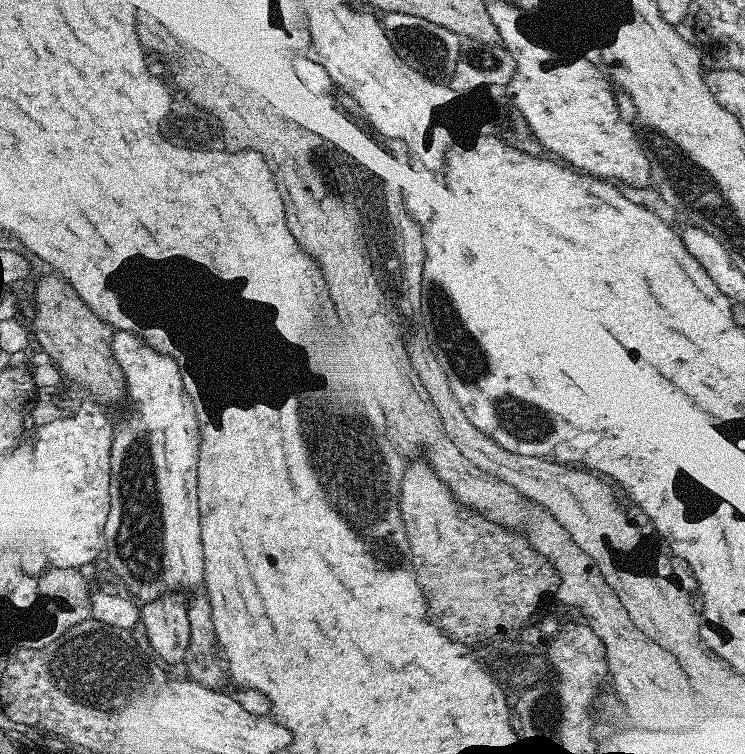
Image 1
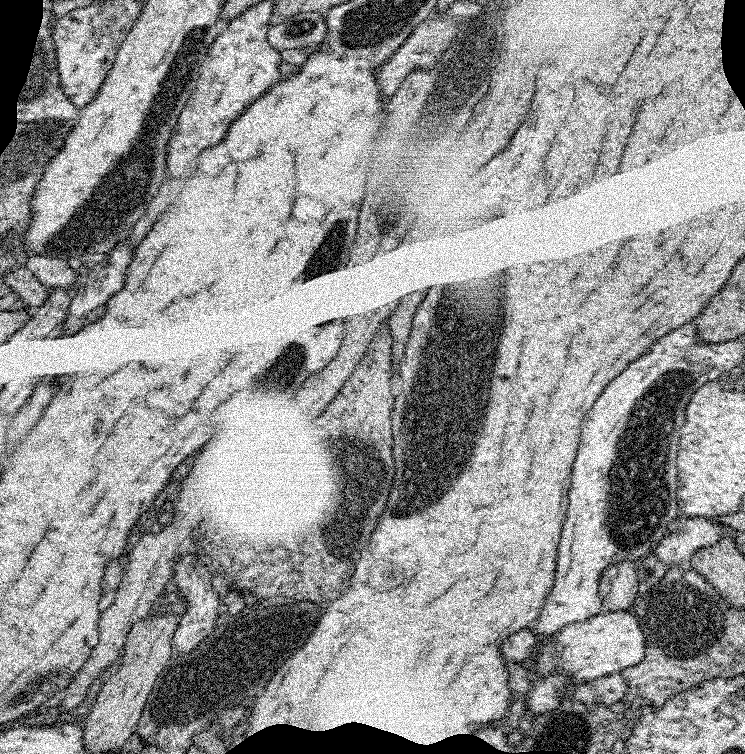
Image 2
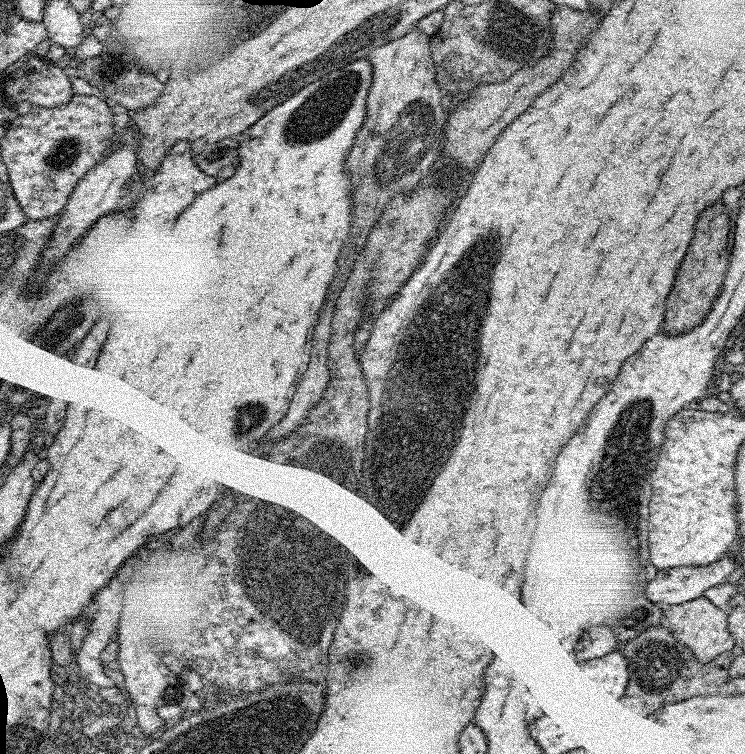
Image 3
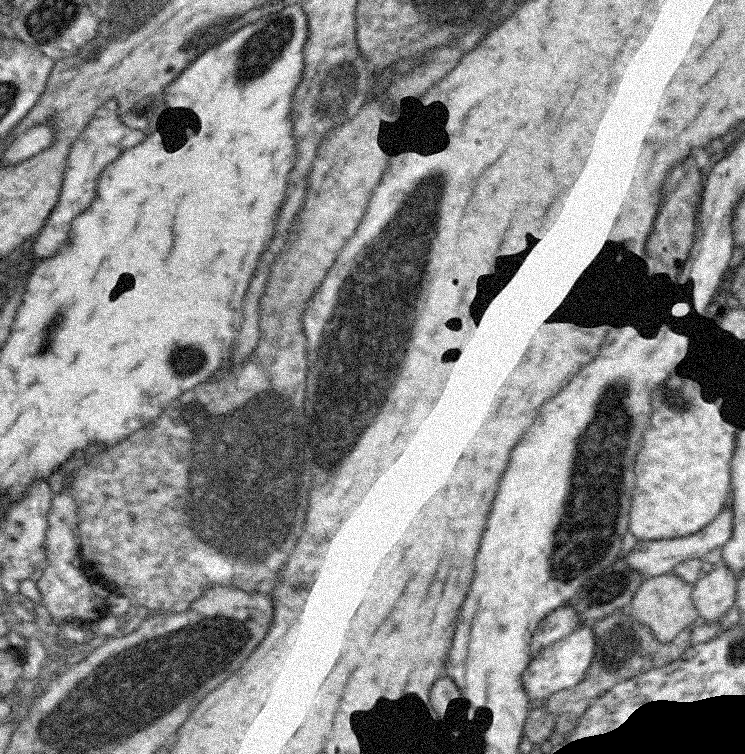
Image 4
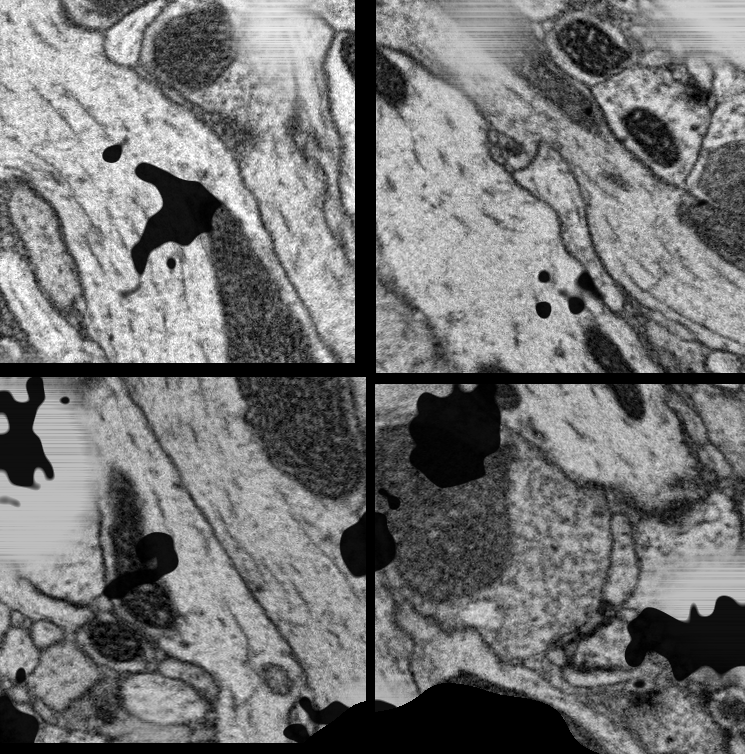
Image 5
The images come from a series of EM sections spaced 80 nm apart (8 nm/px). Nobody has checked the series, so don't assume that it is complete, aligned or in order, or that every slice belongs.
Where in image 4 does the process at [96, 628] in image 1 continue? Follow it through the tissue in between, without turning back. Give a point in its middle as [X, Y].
[624, 651]

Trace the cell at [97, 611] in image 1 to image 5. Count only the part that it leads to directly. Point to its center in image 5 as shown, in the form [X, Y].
[9, 588]

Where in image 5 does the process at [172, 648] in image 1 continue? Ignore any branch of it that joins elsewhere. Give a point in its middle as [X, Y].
[188, 673]

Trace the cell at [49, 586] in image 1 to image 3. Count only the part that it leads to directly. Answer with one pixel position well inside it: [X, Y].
[699, 625]

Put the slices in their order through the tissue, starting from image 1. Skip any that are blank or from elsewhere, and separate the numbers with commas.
1, 2, 3, 4, 5

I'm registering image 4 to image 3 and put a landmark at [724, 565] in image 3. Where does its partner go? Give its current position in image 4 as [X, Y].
[704, 538]

